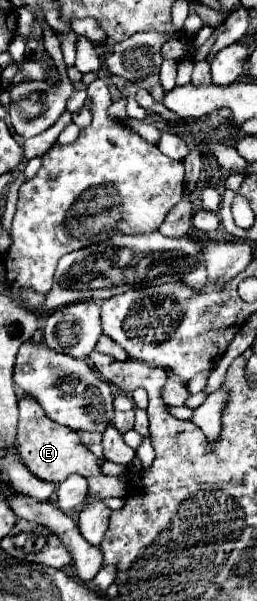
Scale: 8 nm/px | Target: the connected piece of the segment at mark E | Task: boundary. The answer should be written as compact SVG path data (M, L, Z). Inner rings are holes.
M21 398L19 400L19 430L17 430L17 450L19 456L23 458L25 464L29 464L29 470L49 482L63 482L71 474L81 474L85 478L91 476L91 486L89 494L99 494L99 496L125 496L127 494L127 480L125 478L107 478L101 474L101 468L97 466L95 454L91 454L87 448L81 446L79 436L67 428L61 426L45 416L41 406L31 398Z

